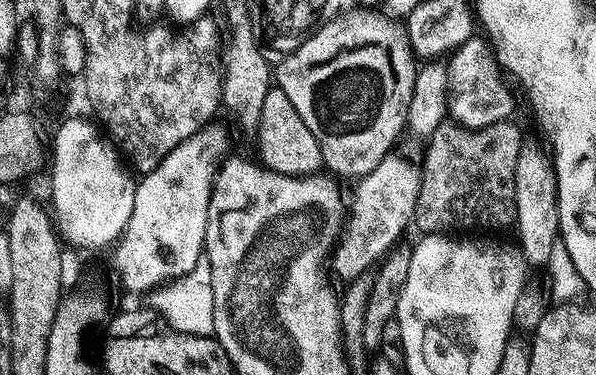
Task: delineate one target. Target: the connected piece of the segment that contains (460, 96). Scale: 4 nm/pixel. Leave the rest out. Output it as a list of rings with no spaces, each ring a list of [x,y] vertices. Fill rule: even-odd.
[[[483,37],[469,38],[459,46],[447,59],[446,74],[448,112],[457,125],[467,130],[479,130],[507,121],[512,116],[514,98],[504,88],[503,75],[490,53],[489,43]]]

